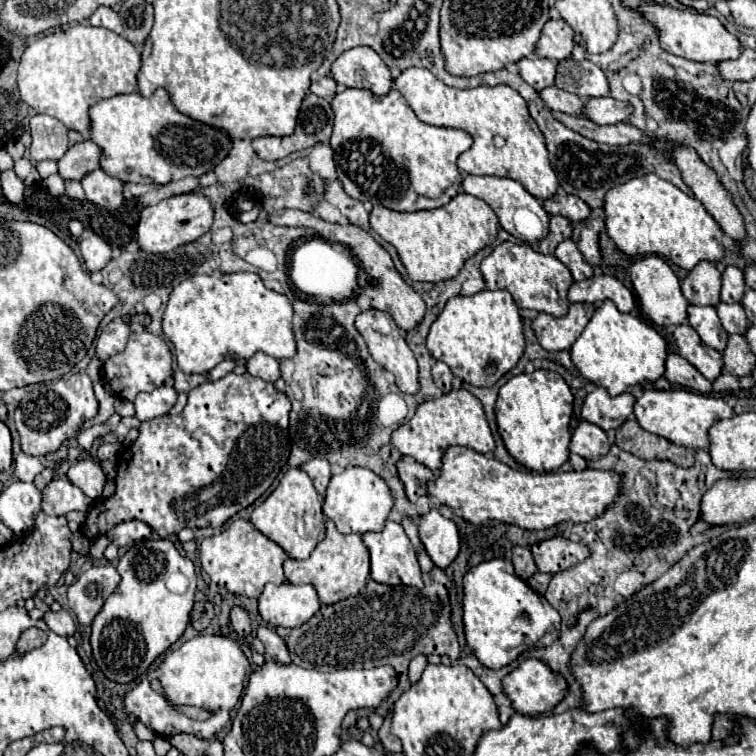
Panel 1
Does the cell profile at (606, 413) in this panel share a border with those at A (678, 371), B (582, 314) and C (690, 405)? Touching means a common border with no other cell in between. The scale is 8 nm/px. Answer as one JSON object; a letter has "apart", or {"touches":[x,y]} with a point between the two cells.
{"A":"apart","B":"apart","C":{"touches":[633,407]}}

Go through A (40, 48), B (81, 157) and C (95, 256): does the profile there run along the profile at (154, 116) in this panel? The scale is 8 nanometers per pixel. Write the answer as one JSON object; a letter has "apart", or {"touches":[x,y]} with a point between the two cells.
{"A":{"touches":[103,100]},"B":{"touches":[100,147]},"C":"apart"}

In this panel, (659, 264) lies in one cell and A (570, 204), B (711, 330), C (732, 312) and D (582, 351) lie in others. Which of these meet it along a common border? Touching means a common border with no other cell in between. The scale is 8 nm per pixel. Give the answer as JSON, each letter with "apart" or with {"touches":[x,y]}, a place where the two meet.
{"A":"apart","B":{"touches":[687,313]},"C":"apart","D":{"touches":[649,320]}}

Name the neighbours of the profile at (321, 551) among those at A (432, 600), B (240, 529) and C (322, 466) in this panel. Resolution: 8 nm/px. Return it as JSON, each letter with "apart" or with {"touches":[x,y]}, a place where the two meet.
{"A":{"touches":[349,597]},"B":{"touches":[283,569]},"C":"apart"}

